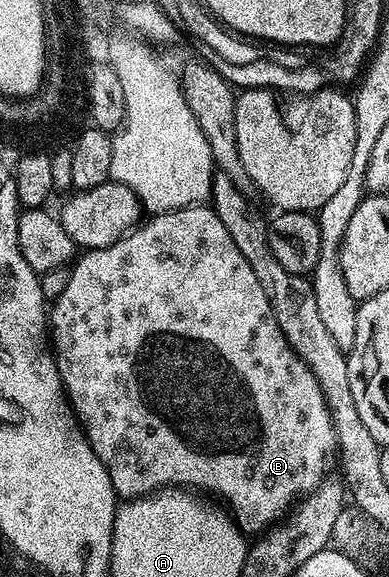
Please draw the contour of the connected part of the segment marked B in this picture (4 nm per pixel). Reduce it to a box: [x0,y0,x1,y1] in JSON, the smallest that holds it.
[50,204,338,534]

